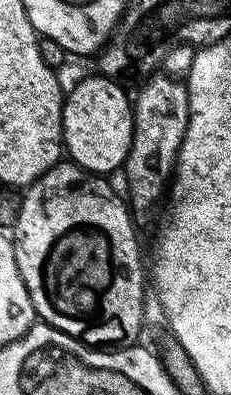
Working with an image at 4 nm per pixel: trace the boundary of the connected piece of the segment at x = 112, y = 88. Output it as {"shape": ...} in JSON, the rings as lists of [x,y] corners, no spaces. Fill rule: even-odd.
{"shape":[[[105,74],[90,76],[82,80],[74,89],[67,91],[62,106],[62,135],[64,137],[64,148],[69,159],[79,164],[88,172],[95,174],[110,174],[113,168],[121,169],[126,162],[126,156],[130,152],[132,142],[132,130],[134,129],[134,109],[131,97],[126,97],[124,89],[118,85],[117,79]]]}

